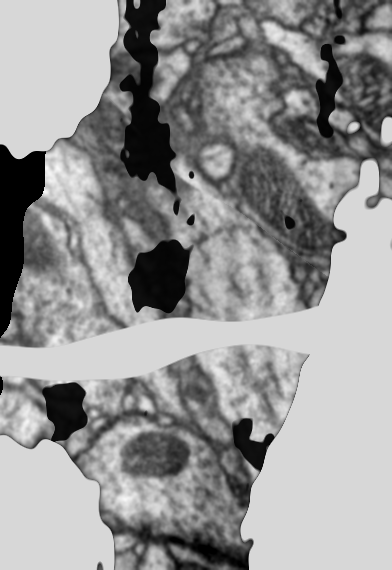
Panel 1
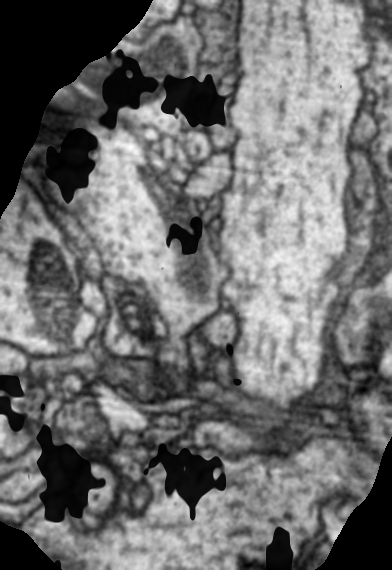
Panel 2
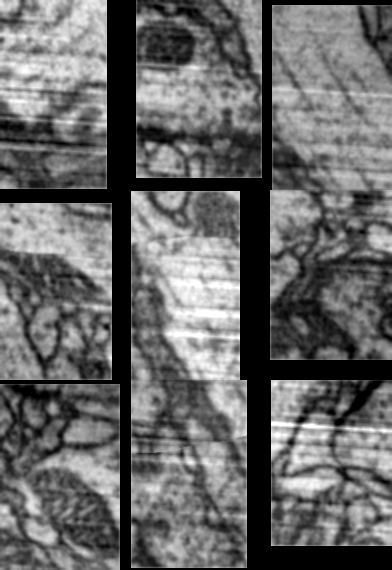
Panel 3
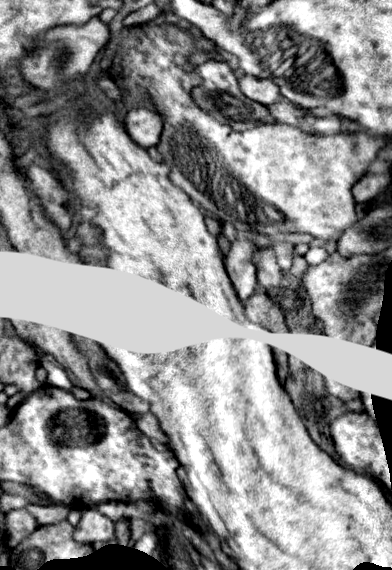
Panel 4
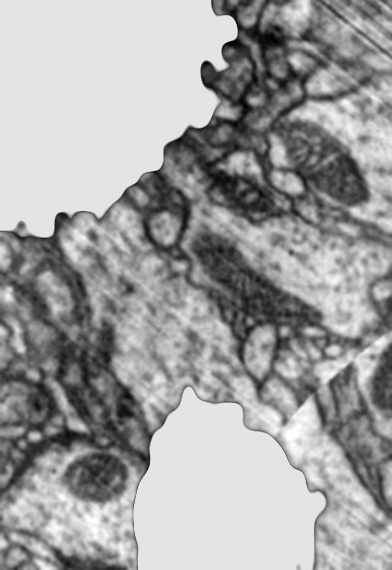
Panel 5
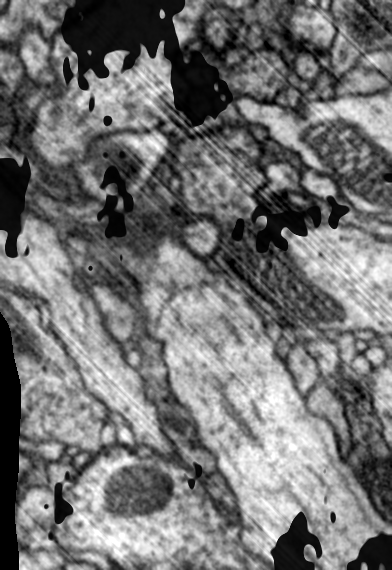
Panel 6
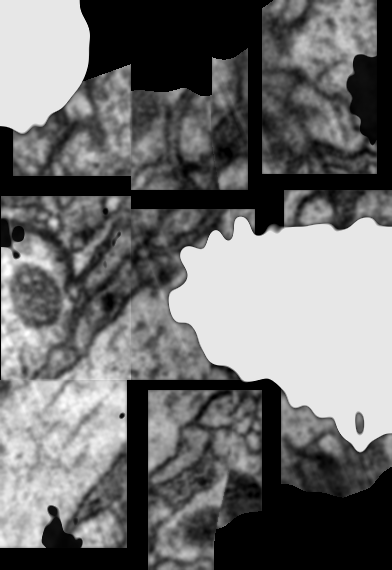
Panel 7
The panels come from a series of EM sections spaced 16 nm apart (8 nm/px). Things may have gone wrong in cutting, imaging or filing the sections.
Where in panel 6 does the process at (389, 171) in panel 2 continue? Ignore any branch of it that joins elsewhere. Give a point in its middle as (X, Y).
(152, 518)

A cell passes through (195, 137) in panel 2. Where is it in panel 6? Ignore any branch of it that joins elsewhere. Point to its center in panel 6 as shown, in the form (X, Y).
(325, 351)

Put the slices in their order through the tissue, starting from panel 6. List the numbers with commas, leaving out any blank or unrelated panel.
6, 1, 4, 3, 7, 5, 2

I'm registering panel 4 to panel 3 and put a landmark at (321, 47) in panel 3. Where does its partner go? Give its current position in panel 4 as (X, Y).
(230, 396)

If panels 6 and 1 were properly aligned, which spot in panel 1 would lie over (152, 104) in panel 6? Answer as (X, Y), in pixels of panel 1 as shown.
(178, 23)

